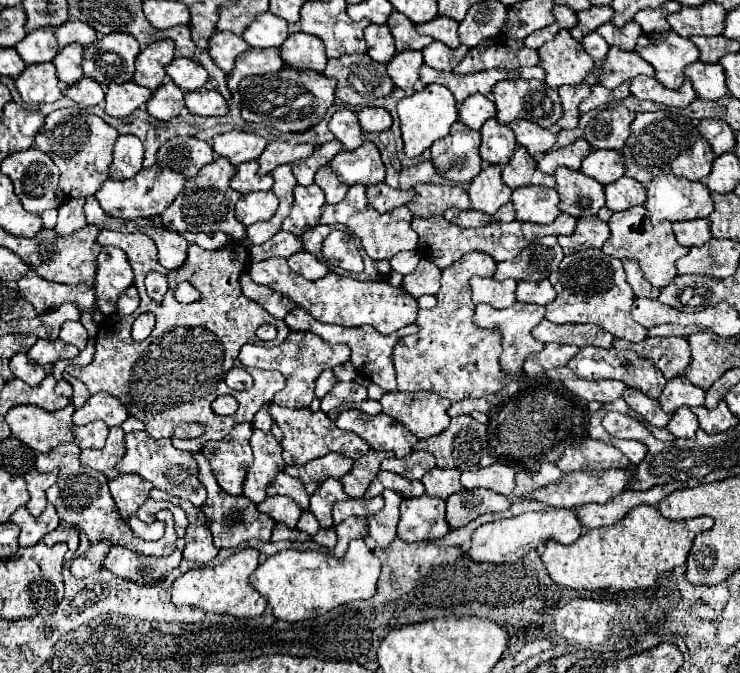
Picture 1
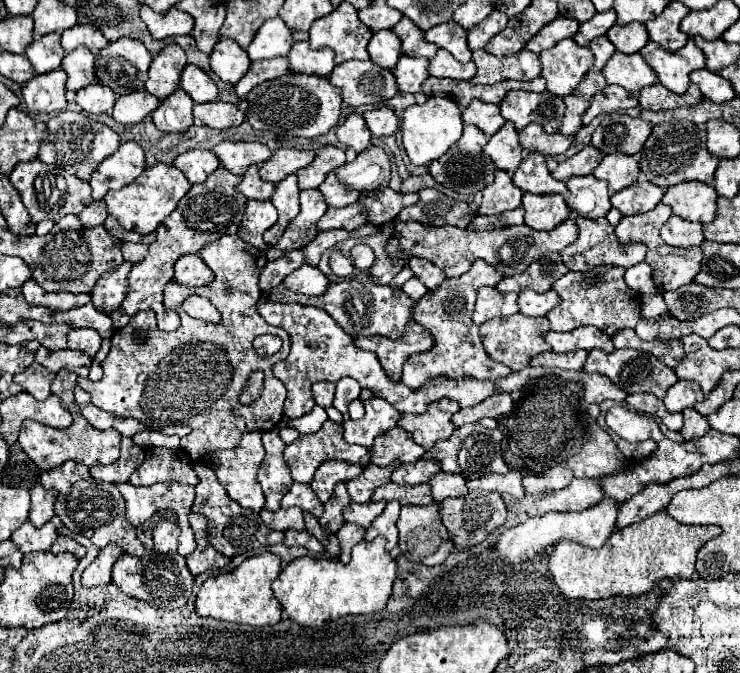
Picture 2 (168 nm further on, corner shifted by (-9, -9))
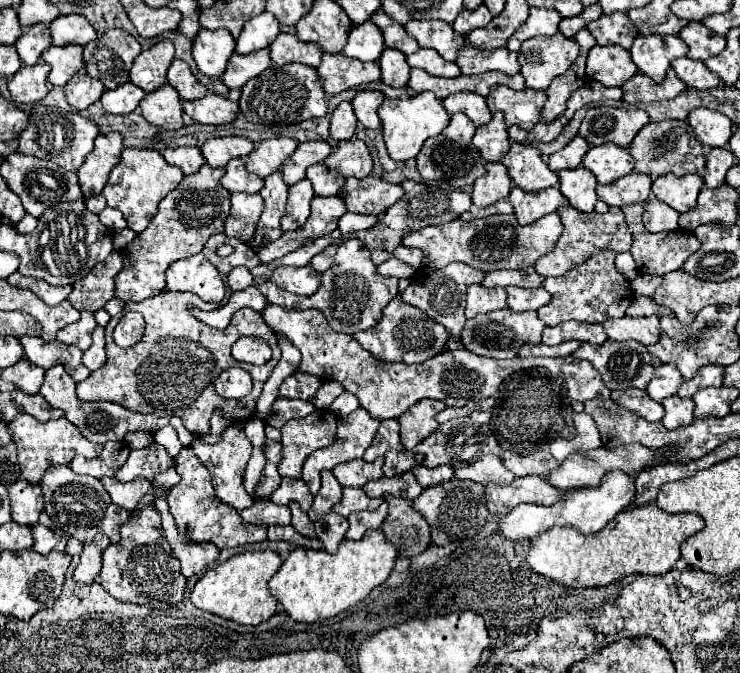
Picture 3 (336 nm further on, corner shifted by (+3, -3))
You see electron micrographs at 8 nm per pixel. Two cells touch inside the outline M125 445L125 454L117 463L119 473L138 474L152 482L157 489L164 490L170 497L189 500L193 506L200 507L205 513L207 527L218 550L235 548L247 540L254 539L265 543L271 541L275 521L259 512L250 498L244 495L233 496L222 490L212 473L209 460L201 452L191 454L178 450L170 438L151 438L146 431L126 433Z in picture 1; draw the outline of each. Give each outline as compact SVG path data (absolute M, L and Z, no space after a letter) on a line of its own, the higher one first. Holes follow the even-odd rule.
M136 431L125 435L126 451L117 463L121 474L138 474L141 478L152 482L159 490L164 490L170 497L189 500L193 506L201 507L207 499L207 492L199 481L197 461L194 454L178 450L170 438L151 438L146 431Z
M201 452L194 454L194 457L197 461L199 481L202 481L207 492L207 499L200 509L205 513L207 527L211 531L214 546L218 550L222 550L222 548L235 548L241 542L247 540L254 539L265 543L271 541L272 530L276 526L275 521L271 517L267 517L266 514L259 512L256 504L251 502L250 498L246 498L244 495L233 496L227 494L217 483L209 460Z

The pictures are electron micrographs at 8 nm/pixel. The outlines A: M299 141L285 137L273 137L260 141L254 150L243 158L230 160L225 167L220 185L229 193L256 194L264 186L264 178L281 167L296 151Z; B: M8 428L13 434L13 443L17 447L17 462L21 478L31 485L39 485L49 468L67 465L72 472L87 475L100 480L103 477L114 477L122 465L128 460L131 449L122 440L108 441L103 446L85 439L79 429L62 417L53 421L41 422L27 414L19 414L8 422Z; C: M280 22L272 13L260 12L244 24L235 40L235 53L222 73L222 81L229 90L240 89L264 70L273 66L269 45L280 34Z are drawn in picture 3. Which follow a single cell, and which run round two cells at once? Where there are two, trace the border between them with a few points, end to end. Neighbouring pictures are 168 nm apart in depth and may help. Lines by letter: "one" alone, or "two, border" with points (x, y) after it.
A: two, border (243, 158), (245, 167), (262, 179)
B: two, border (103, 446), (92, 458), (77, 454), (69, 465)
C: two, border (266, 48), (246, 54), (235, 53)

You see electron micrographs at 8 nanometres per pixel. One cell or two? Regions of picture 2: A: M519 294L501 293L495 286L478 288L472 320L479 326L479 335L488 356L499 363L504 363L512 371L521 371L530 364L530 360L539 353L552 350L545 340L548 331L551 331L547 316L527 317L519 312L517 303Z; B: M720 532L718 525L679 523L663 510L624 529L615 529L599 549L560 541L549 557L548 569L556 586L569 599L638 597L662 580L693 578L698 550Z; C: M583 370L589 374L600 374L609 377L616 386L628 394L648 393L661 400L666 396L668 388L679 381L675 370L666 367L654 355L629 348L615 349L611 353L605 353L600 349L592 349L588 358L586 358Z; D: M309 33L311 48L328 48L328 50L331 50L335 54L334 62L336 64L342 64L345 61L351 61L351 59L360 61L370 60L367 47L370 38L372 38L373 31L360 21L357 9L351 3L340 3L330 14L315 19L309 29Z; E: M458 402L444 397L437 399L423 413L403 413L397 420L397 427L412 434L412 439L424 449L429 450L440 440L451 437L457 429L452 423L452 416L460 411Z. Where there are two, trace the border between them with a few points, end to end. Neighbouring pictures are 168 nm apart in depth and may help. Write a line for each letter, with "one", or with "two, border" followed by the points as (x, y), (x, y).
A: two, border (518, 312), (507, 316), (488, 318), (478, 325)
B: one
C: one
D: one
E: one

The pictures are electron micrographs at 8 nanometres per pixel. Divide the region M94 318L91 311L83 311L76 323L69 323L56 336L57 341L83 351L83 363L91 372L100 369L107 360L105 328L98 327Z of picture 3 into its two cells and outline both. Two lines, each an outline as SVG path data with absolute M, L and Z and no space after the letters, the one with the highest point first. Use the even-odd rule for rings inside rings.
M91 311L81 312L76 323L69 323L60 329L56 340L66 343L66 345L76 346L83 352L88 350L92 346L92 332L94 332L94 328L98 327L94 318L94 313Z
M94 328L91 335L92 346L83 352L83 363L91 372L96 371L106 363L105 328Z

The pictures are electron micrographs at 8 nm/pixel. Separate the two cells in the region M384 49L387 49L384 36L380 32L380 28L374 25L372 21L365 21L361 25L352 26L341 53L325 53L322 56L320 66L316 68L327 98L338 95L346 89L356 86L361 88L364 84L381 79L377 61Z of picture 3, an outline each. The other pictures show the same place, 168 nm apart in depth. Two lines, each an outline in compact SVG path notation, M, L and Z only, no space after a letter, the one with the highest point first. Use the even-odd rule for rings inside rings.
M365 21L365 23L361 23L361 25L352 26L352 29L348 32L348 38L341 50L341 54L359 59L360 61L377 62L380 59L380 54L384 52L384 49L387 49L387 47L380 28L374 25L372 21Z
M337 52L325 53L316 71L327 98L381 79L377 62L360 61Z

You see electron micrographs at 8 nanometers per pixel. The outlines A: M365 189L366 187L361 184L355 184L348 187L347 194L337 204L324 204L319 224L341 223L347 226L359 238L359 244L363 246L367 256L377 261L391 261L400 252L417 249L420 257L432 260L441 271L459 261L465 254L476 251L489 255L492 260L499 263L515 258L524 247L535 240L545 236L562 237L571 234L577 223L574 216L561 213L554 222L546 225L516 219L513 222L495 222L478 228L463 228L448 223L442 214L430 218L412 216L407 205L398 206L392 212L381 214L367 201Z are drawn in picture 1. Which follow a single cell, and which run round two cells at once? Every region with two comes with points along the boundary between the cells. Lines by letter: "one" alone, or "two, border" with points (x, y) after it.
A: two, border (412, 216), (410, 226), (417, 237), (417, 248)

